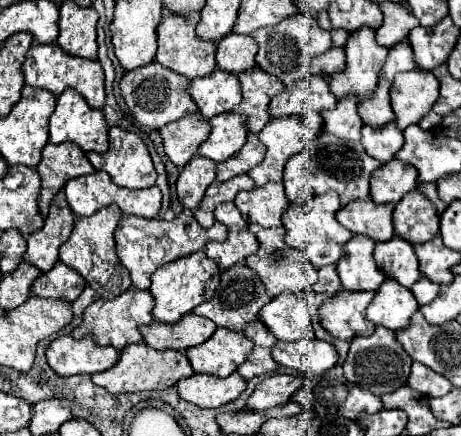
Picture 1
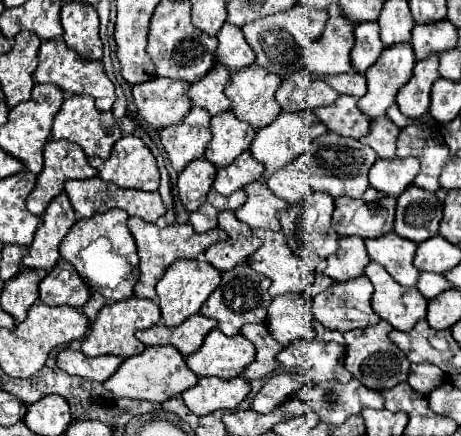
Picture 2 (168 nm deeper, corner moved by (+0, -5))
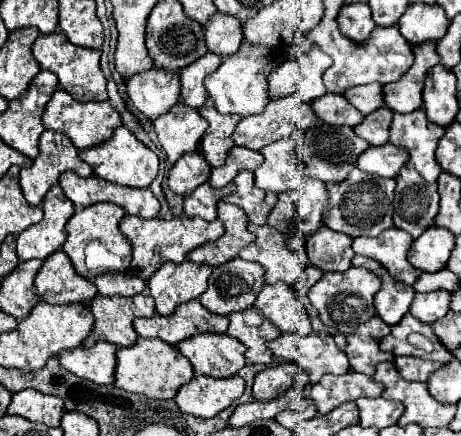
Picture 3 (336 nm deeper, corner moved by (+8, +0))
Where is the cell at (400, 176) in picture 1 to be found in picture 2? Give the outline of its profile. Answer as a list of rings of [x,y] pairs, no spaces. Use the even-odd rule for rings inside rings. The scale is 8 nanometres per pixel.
[[[378,158],[368,174],[368,180],[378,194],[398,198],[412,184],[418,172],[420,162],[416,158]]]

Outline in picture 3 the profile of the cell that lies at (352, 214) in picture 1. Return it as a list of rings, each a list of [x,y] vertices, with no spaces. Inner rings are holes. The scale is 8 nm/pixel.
[[[358,167],[342,183],[328,183],[328,209],[324,215],[324,223],[340,233],[350,237],[358,235],[380,235],[380,231],[394,227],[392,223],[392,199],[394,199],[394,179],[384,179],[378,175],[370,175]]]

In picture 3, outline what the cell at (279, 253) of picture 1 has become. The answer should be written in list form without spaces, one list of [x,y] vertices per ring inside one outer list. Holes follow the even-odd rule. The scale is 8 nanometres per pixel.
[[[250,223],[248,229],[256,235],[256,241],[244,247],[240,251],[240,257],[260,263],[264,267],[266,283],[282,281],[294,285],[304,267],[308,265],[306,253],[288,249],[288,237],[270,225]]]

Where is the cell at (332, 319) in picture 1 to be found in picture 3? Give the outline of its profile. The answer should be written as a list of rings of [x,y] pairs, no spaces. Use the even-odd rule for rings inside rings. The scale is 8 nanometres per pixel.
[[[350,267],[344,273],[324,273],[322,279],[310,289],[310,303],[318,309],[320,321],[328,327],[340,329],[342,333],[352,333],[358,325],[368,321],[374,311],[374,295],[380,289],[382,279],[364,267]]]

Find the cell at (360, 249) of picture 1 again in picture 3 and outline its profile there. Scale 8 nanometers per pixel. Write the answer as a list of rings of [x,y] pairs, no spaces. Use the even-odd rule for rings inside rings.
[[[326,225],[308,235],[306,249],[310,263],[322,271],[346,271],[350,267],[350,259],[354,257],[352,237],[336,233]]]

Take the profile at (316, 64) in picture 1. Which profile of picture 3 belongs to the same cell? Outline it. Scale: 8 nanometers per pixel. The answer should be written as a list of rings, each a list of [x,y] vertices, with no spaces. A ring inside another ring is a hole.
[[[368,83],[368,85],[360,85],[356,89],[348,89],[346,99],[356,109],[360,109],[364,115],[368,115],[368,113],[372,113],[372,111],[376,111],[378,107],[384,105],[384,101],[382,101],[382,85]]]

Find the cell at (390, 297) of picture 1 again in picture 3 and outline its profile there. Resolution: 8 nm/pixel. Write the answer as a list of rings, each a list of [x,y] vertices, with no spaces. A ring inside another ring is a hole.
[[[354,255],[352,265],[356,267],[366,267],[372,269],[382,281],[384,285],[380,287],[380,291],[374,297],[374,307],[376,307],[376,315],[388,323],[388,325],[396,325],[410,309],[410,303],[414,299],[414,289],[412,285],[404,285],[398,283],[382,265],[378,265],[378,261],[374,259],[366,259],[362,255]]]

